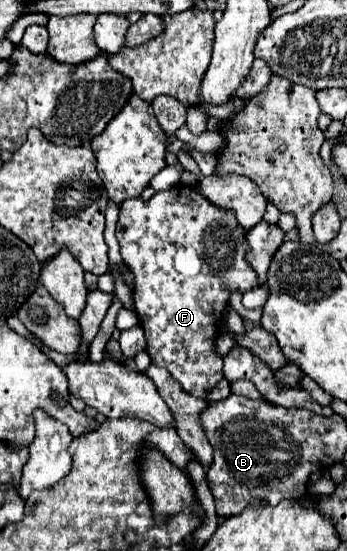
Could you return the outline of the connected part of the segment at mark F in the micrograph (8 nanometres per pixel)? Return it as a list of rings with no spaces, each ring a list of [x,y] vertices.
[[[174,184],[172,190],[168,188],[164,192],[156,192],[146,202],[142,198],[122,202],[116,238],[122,262],[134,274],[134,310],[140,316],[140,326],[146,336],[146,352],[152,364],[166,368],[188,394],[208,398],[210,390],[224,378],[222,356],[216,352],[216,336],[220,320],[224,320],[228,310],[230,294],[244,294],[258,286],[258,274],[246,260],[246,230],[238,224],[234,210],[212,204],[194,186]]]

